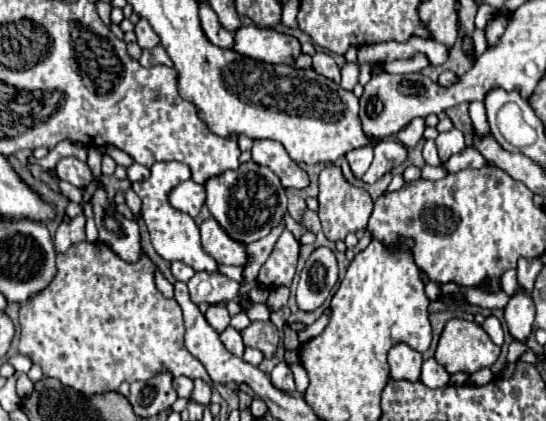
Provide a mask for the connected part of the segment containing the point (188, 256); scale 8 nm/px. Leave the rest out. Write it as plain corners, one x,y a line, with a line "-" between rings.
170,161
170,163
154,163
154,167
150,167
150,179
134,183
132,189
138,193
138,197
142,199
142,217
144,223
150,231
150,239
152,245
156,249
156,253
168,261
184,261
186,265
190,265
194,271
206,271
206,273
220,273
218,271
218,261
212,259
210,255
204,253
202,245
200,245
200,231
194,223
194,219
182,211
176,211
170,207
168,203
168,193
172,187
176,187
178,183
190,179
190,169
184,163
178,161

